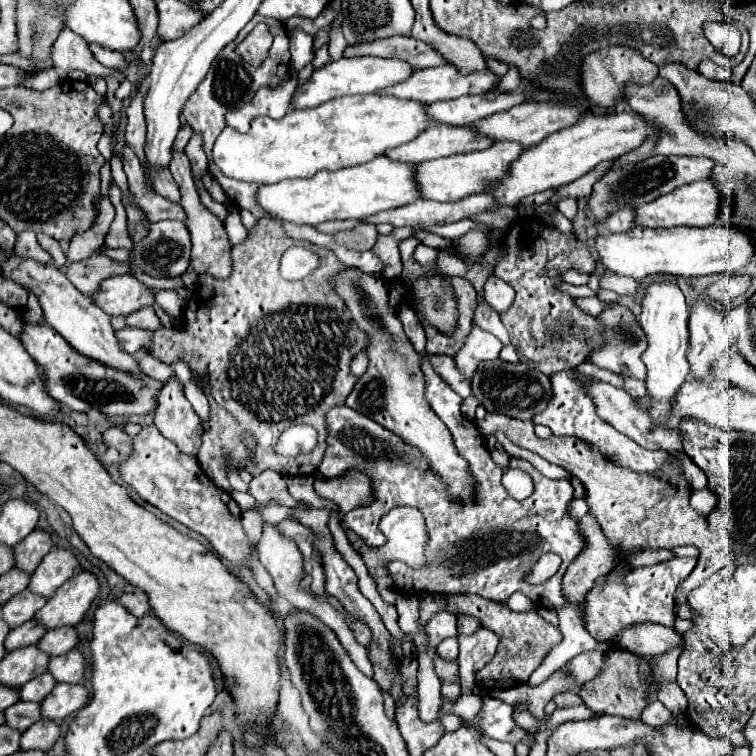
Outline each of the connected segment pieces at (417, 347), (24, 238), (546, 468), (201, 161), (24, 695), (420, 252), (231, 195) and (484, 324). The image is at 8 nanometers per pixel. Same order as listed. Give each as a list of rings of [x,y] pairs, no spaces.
[[[404,307],[398,317],[400,317],[400,321],[402,321],[404,333],[406,333],[408,341],[412,343],[414,351],[422,355],[422,353],[424,353],[424,345],[426,345],[426,337],[424,337],[422,325],[418,325],[418,319],[414,317],[414,311],[412,311],[410,307]]]
[[[22,231],[22,233],[16,233],[16,247],[18,253],[22,253],[24,257],[32,257],[36,261],[42,261],[42,263],[48,263],[52,257],[48,251],[44,251],[38,241],[36,241],[36,233],[34,231]]]
[[[494,433],[494,437],[498,439],[498,443],[502,443],[503,448],[509,453],[511,457],[520,457],[529,461],[536,469],[538,469],[543,475],[552,479],[568,479],[572,478],[570,474],[564,468],[552,464],[538,454],[533,453],[521,447],[514,447],[514,444],[504,435],[504,433]]]
[[[192,135],[184,151],[186,151],[186,155],[188,155],[190,163],[192,163],[192,169],[194,169],[196,177],[204,177],[208,173],[208,157],[206,157],[206,153],[202,149],[202,137]]]
[[[50,673],[34,677],[24,687],[20,687],[20,699],[22,701],[42,701],[52,691],[54,685],[56,685],[56,679]]]
[[[424,245],[416,247],[416,251],[414,251],[416,263],[420,263],[424,267],[432,267],[434,261],[436,261],[436,257],[438,257],[438,249],[430,249],[430,247],[424,247]]]
[[[212,173],[212,175],[218,179],[218,183],[222,185],[222,189],[226,191],[228,199],[236,207],[248,209],[258,219],[262,217],[262,213],[258,213],[258,205],[254,205],[254,189],[258,189],[258,185],[242,185],[242,181],[230,181],[228,177],[218,177],[218,173]]]
[[[486,301],[476,305],[472,321],[474,321],[480,329],[490,331],[492,335],[496,335],[496,337],[502,341],[502,345],[508,345],[508,343],[510,343],[510,337],[508,337],[508,333],[506,333],[506,329],[504,329],[504,325],[502,325],[502,321],[500,321],[498,313],[496,313],[496,311],[486,303]]]

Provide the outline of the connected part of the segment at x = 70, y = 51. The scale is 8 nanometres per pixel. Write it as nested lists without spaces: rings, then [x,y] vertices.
[[[64,29],[56,39],[52,47],[52,65],[58,75],[68,75],[74,69],[82,69],[86,75],[103,78],[112,73],[112,69],[106,69],[94,61],[88,43],[82,41],[82,37],[76,33],[70,33],[70,29]]]

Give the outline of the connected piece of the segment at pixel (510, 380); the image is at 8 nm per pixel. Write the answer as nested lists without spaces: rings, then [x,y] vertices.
[[[494,361],[494,363],[496,363],[494,367],[492,363],[478,365],[478,371],[474,373],[474,379],[472,379],[472,393],[488,413],[504,413],[516,419],[532,419],[534,415],[546,409],[548,399],[552,395],[550,377],[546,377],[544,373],[538,373],[536,369],[530,369],[524,363],[518,363],[518,365],[506,363],[506,369],[502,367],[502,361]]]

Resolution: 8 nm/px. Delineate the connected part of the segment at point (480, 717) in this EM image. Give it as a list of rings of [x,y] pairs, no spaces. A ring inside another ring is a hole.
[[[482,697],[482,711],[470,721],[470,725],[482,729],[488,737],[508,741],[508,743],[520,743],[526,741],[530,747],[534,743],[534,737],[530,737],[522,727],[518,727],[512,721],[512,707],[496,697]]]

